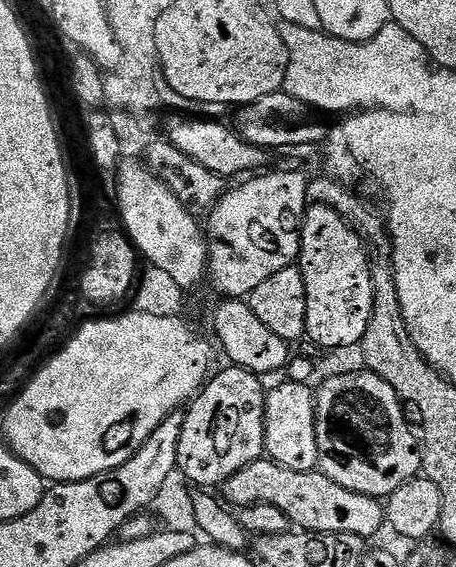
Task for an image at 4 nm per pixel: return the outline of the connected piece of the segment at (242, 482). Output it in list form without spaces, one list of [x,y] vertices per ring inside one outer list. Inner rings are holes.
[[[260,459],[241,467],[237,475],[222,485],[221,497],[236,510],[256,501],[269,503],[277,507],[277,511],[285,511],[292,526],[309,533],[337,533],[370,539],[385,525],[385,505],[380,498],[349,491],[318,471],[289,471],[289,467],[281,467],[270,459]]]

